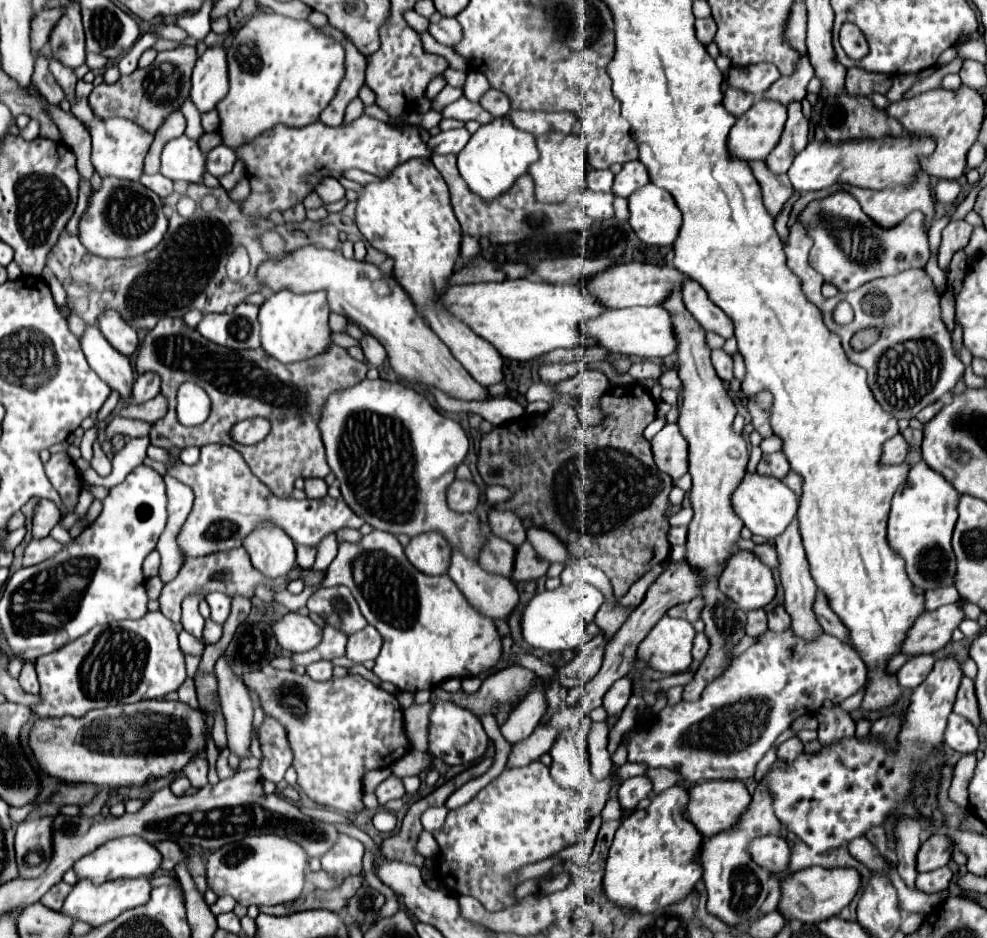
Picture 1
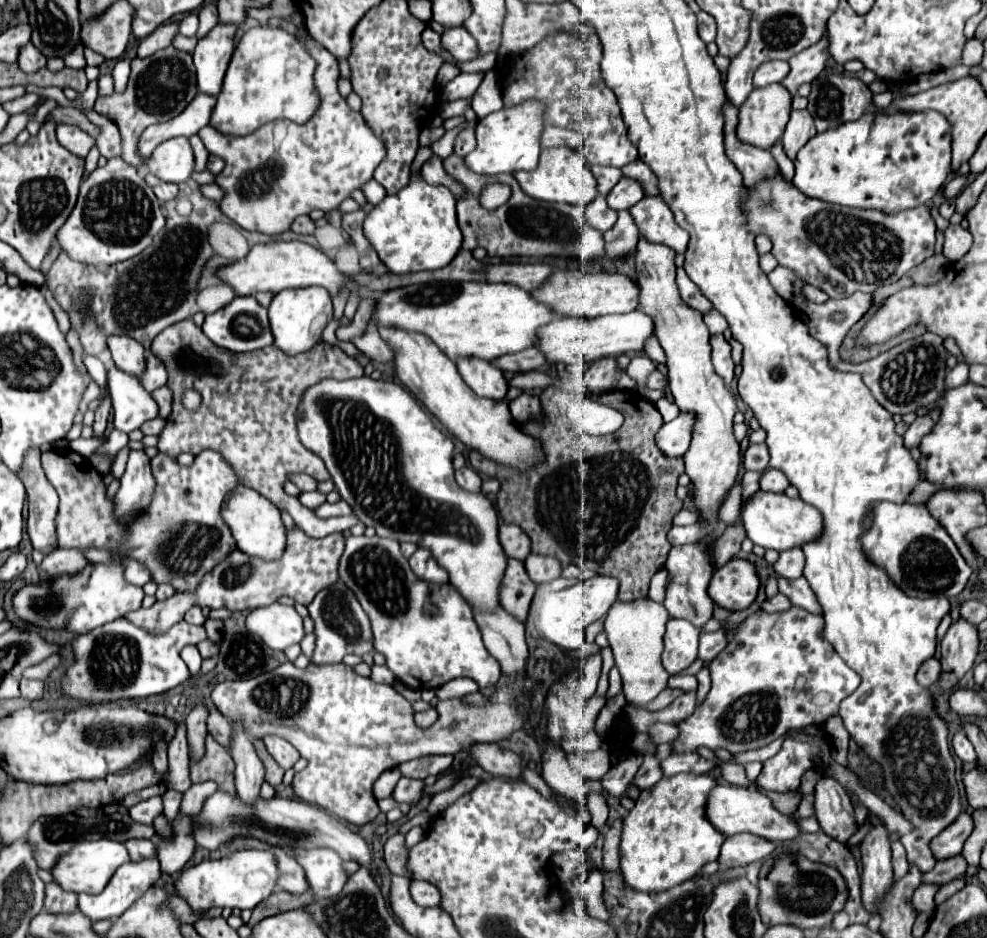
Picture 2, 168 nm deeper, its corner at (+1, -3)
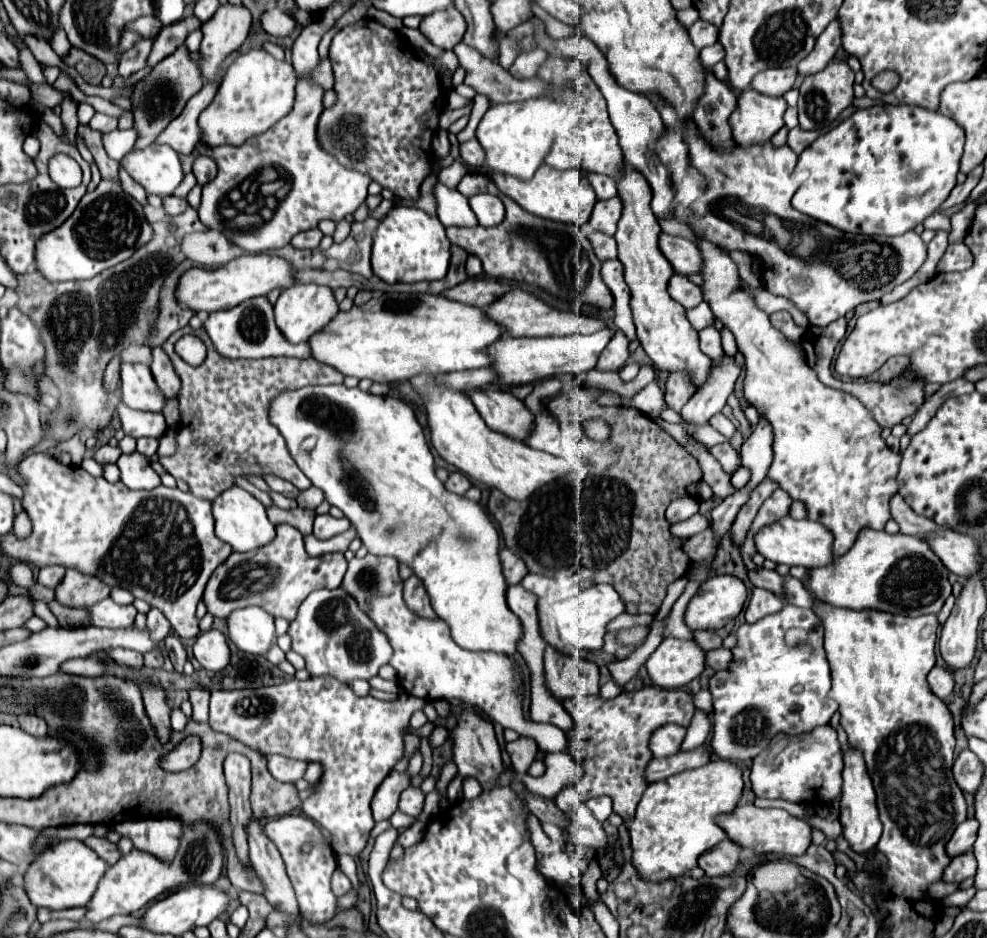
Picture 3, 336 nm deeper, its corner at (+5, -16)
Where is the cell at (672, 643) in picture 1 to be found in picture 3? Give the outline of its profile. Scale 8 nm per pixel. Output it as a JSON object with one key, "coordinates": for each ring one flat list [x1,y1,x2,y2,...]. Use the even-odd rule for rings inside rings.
{"coordinates":[[664,638,648,658,650,680,660,688,682,688,704,670,704,652,694,640]]}

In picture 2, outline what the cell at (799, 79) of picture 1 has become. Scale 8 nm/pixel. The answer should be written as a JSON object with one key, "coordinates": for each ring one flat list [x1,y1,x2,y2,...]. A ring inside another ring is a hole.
{"coordinates":[[824,35,812,47,808,47,808,49,800,51,798,55,790,57,790,61,788,61,790,63,790,73,782,81,782,85,792,95,796,95,796,91,802,83,810,83,822,73,822,69,826,67,826,59,828,59,828,35]]}

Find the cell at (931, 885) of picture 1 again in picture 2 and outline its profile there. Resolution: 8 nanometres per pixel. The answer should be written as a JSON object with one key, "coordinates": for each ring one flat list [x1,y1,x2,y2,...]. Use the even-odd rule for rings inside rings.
{"coordinates":[[956,855,956,857,950,857,950,859,942,859,942,861,938,861,934,865,932,871,924,873,922,881,924,883,940,883,940,885,944,885,944,883,956,879,958,875,966,873,966,867,968,867,968,863,966,863,966,859,962,855]]}

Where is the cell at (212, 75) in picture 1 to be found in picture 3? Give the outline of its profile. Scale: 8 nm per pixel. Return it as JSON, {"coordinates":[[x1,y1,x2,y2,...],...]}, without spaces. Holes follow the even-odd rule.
{"coordinates":[[220,6,216,14,202,24,202,44,200,44,200,60,198,68,206,84,214,84,220,80,220,64,228,54,238,50,248,32,250,32,252,16,244,6]]}

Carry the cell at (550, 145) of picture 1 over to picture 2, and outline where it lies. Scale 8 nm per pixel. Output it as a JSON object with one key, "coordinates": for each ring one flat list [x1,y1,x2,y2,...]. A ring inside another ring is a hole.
{"coordinates":[[554,147,554,149,542,149,540,155,540,163,534,171,524,173,524,171,516,171,514,173,516,181,520,183,522,191,526,191,526,195,536,197,540,201,554,201,554,203,572,203,572,205,588,205,596,195,596,179,590,171,590,167,586,165,586,159,580,151,576,149,568,149,568,147]]}

